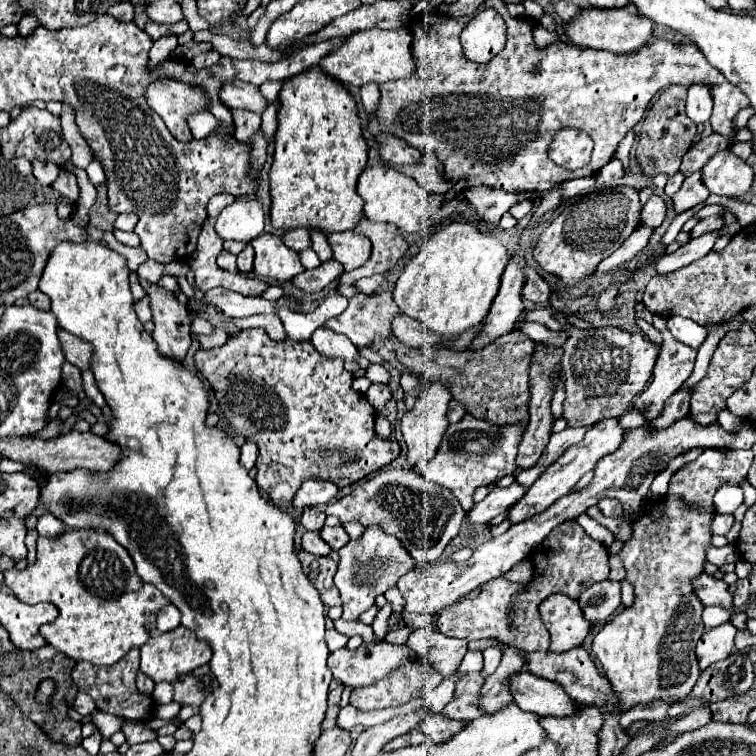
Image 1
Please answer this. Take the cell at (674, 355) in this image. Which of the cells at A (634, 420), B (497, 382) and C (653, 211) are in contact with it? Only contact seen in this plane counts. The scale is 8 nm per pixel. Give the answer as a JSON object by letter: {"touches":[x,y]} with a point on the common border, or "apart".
{"A":{"touches":[640,414]},"B":"apart","C":"apart"}

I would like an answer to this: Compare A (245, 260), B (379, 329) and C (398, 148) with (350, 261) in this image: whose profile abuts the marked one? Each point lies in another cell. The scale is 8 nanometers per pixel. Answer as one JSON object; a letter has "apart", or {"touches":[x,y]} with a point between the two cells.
{"A":"apart","B":"apart","C":"apart"}

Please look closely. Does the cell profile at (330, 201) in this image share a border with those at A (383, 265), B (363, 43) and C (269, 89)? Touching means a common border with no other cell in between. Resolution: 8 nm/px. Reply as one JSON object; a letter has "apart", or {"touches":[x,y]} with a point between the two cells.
{"A":{"touches":[357,222]},"B":{"touches":[331,76]},"C":{"touches":[279,91]}}

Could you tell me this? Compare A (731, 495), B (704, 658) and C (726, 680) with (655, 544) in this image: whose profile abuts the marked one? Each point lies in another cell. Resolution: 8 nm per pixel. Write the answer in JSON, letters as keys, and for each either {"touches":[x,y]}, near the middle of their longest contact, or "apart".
{"A":{"touches":[716,491]},"B":{"touches":[695,652]},"C":{"touches":[694,685]}}

